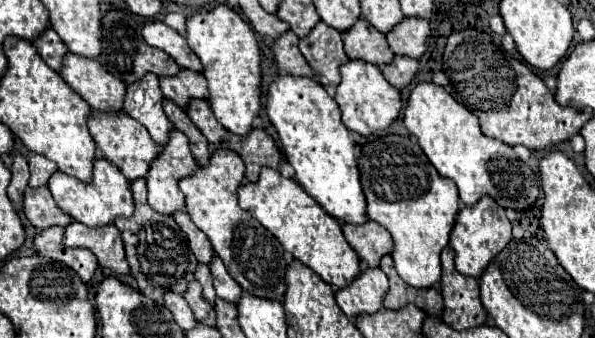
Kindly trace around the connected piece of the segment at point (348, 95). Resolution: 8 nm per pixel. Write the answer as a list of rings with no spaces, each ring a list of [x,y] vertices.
[[[349,59],[341,65],[341,83],[335,91],[335,101],[341,109],[341,121],[347,129],[359,133],[359,135],[371,135],[375,131],[387,129],[393,119],[397,119],[401,111],[401,93],[385,81],[377,65],[371,65],[367,61]]]

